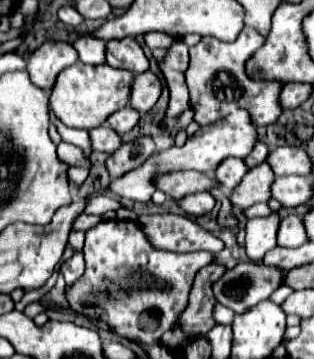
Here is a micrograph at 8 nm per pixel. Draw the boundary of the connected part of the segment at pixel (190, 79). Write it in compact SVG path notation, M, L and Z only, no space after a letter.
M245 27L241 35L233 43L223 43L213 37L203 37L195 47L189 49L191 63L187 69L187 85L191 93L191 107L195 111L195 121L199 125L209 125L217 119L223 119L237 107L247 109L255 125L271 125L283 113L279 105L279 81L253 81L245 73L245 61L253 57L253 53L263 47L265 37L255 29Z

